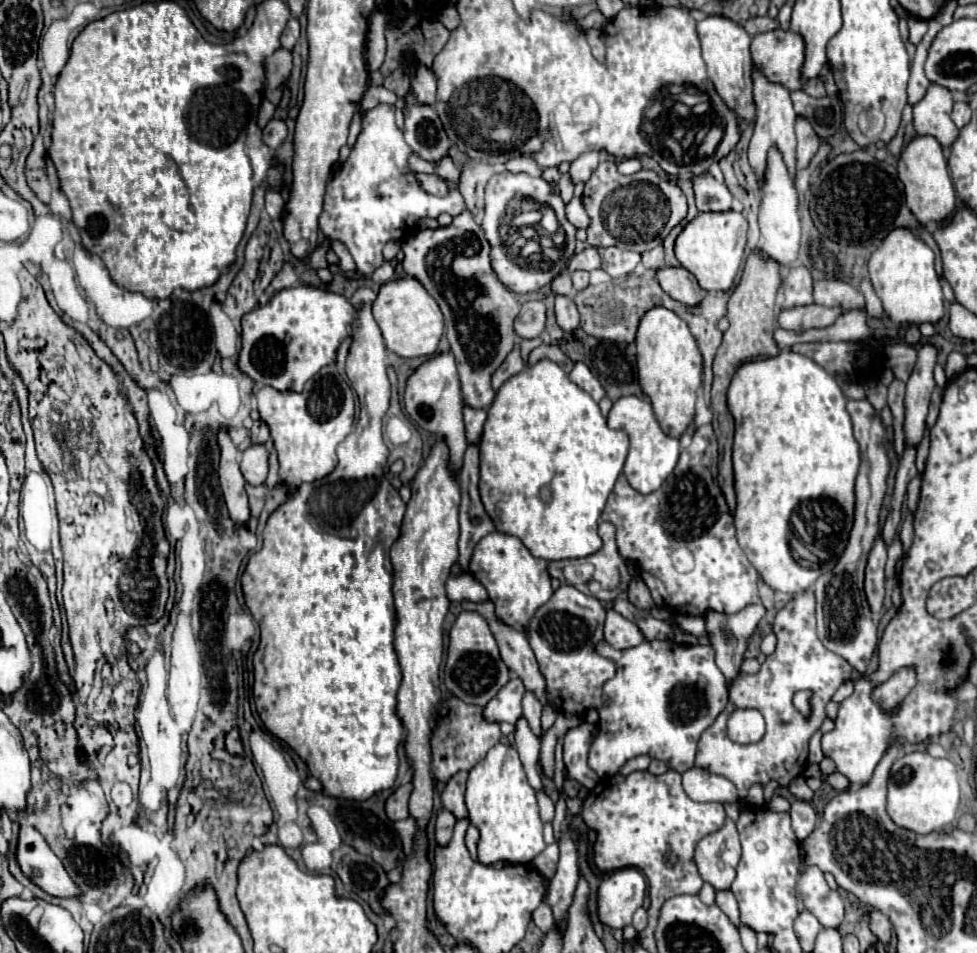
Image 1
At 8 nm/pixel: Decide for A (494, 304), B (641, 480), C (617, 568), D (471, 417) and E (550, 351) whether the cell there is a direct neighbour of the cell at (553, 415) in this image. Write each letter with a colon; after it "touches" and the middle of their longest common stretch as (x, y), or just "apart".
A: touches (492, 402)
B: touches (627, 436)
C: touches (601, 540)
D: touches (483, 426)
E: touches (550, 360)

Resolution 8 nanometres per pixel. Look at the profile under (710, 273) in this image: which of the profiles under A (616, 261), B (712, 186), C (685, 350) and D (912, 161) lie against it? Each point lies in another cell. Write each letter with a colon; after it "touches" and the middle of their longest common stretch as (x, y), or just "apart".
A: apart
B: touches (714, 212)
C: apart
D: apart

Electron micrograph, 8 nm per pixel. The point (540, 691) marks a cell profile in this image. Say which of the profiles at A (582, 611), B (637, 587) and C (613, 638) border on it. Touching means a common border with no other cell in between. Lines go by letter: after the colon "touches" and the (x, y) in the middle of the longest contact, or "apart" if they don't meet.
A: touches (540, 669)
B: apart
C: apart

